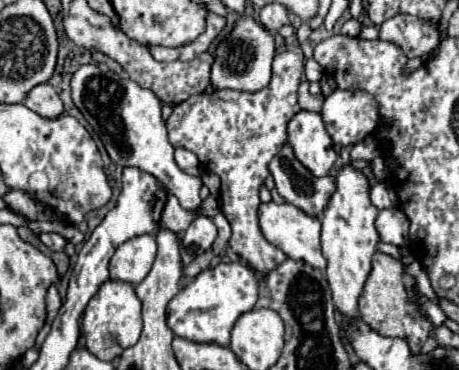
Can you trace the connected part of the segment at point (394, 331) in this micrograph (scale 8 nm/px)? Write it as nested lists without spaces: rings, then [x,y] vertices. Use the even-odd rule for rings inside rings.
[[[376,252],[372,258],[372,272],[360,296],[360,314],[362,314],[362,320],[370,324],[378,334],[392,336],[392,338],[404,338],[410,344],[412,352],[420,352],[422,346],[428,342],[430,332],[434,330],[430,318],[410,300],[404,288],[402,262],[384,252]]]

